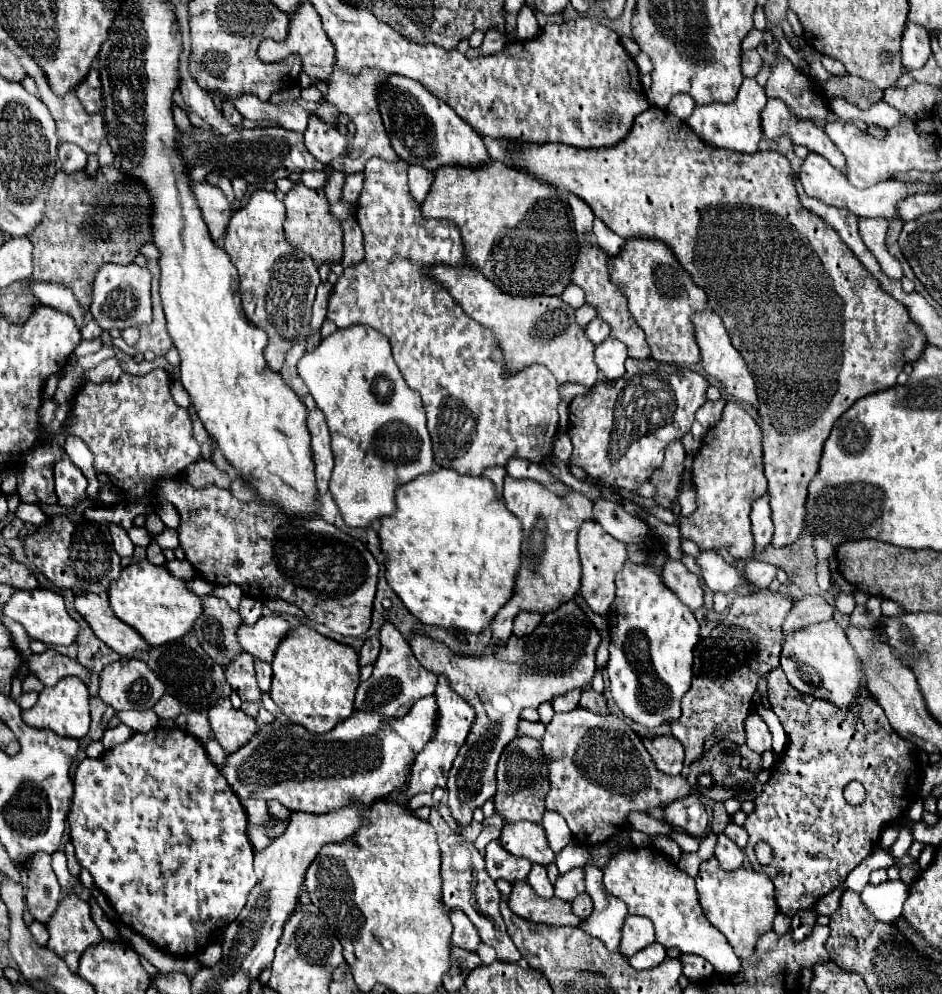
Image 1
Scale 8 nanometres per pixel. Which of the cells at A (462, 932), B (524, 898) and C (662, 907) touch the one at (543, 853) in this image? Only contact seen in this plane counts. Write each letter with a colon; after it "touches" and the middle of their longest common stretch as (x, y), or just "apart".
A: apart
B: apart
C: apart

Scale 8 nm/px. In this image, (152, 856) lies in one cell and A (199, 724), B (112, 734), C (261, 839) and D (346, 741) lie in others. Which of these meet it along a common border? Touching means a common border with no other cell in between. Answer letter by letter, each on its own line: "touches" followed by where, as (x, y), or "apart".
A: touches (194, 737)
B: touches (120, 743)
C: touches (249, 839)
D: touches (229, 786)

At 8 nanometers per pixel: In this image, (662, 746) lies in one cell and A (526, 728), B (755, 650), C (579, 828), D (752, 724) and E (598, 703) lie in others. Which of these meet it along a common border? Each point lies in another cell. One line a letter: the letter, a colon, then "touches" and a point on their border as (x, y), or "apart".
A: apart
B: touches (682, 745)
C: touches (655, 763)
D: apart
E: apart

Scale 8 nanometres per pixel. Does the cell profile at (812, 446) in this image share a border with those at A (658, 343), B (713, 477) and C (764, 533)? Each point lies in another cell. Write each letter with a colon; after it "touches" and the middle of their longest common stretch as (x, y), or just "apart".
A: touches (678, 261)
B: touches (762, 457)
C: touches (771, 516)

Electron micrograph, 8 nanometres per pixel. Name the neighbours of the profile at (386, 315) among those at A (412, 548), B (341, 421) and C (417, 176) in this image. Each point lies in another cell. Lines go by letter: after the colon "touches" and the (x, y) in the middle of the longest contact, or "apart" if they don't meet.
A: touches (458, 472)
B: touches (404, 381)
C: touches (408, 187)

